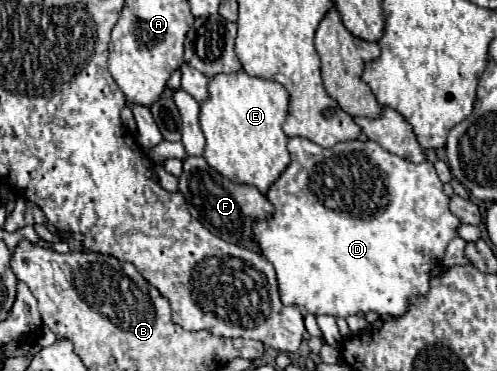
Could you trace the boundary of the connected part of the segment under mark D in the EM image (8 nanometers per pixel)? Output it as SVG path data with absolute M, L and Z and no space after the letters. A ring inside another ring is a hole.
M292 137L288 141L288 151L290 151L290 165L284 169L284 173L276 179L276 183L268 189L266 199L274 205L274 213L266 219L254 221L252 233L254 239L258 241L262 255L272 263L276 277L278 277L278 287L280 287L280 299L286 305L298 305L306 309L312 315L332 315L332 317L350 317L356 313L368 313L376 311L380 317L400 317L406 313L408 307L408 297L410 295L424 295L428 291L428 279L430 271L436 265L436 261L442 259L444 249L450 239L456 237L456 227L460 225L460 219L454 217L448 209L448 197L442 191L442 183L434 171L434 165L424 161L420 165L410 163L398 155L388 153L382 149L376 141L344 141L336 143L330 149L322 149L320 145L304 139L304 137Z

